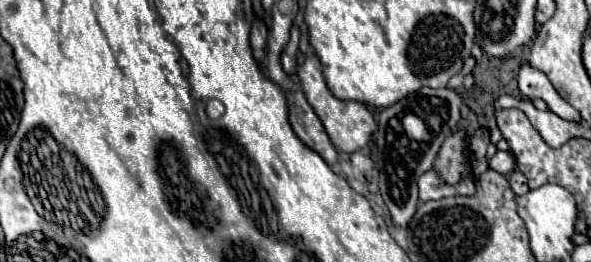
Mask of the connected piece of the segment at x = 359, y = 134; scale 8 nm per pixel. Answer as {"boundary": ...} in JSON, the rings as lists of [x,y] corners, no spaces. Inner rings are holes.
{"boundary":[[[316,55],[306,57],[306,61],[302,63],[302,67],[298,71],[298,77],[300,77],[300,83],[302,83],[302,89],[304,89],[304,95],[306,95],[308,103],[312,105],[312,109],[316,111],[316,115],[324,123],[334,147],[338,151],[346,151],[346,153],[360,151],[370,141],[370,137],[374,133],[374,127],[376,127],[376,121],[374,121],[372,113],[358,101],[342,101],[342,99],[336,99],[330,93],[330,89],[326,87],[326,81],[322,77],[322,65],[320,65]]]}

